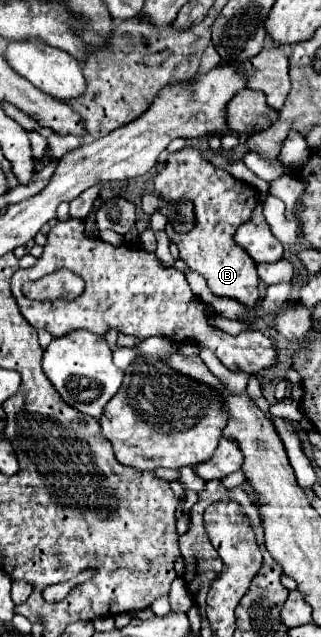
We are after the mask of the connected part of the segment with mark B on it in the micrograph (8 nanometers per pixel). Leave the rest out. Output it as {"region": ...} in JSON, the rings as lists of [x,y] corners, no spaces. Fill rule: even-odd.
{"region":[[[183,149],[169,155],[169,161],[155,177],[155,191],[165,197],[167,201],[173,199],[191,199],[195,205],[195,229],[189,233],[175,233],[171,225],[167,225],[167,235],[173,243],[179,247],[179,257],[187,263],[189,269],[197,271],[205,277],[207,287],[217,297],[229,297],[239,301],[247,307],[247,313],[241,317],[241,321],[253,325],[257,321],[257,303],[259,303],[259,277],[255,271],[255,261],[239,249],[239,245],[233,243],[233,235],[241,223],[245,223],[257,201],[259,195],[253,187],[247,183],[235,179],[223,169],[213,167],[207,159],[203,159],[199,149]]]}

